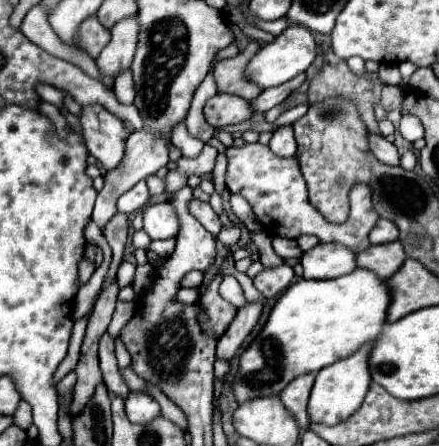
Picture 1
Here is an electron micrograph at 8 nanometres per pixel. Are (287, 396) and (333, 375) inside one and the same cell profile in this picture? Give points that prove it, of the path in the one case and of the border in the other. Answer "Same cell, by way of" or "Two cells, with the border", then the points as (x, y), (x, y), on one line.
Two cells, with the border (311, 424), (308, 418), (307, 407), (310, 399), (310, 394), (315, 382), (316, 373)

